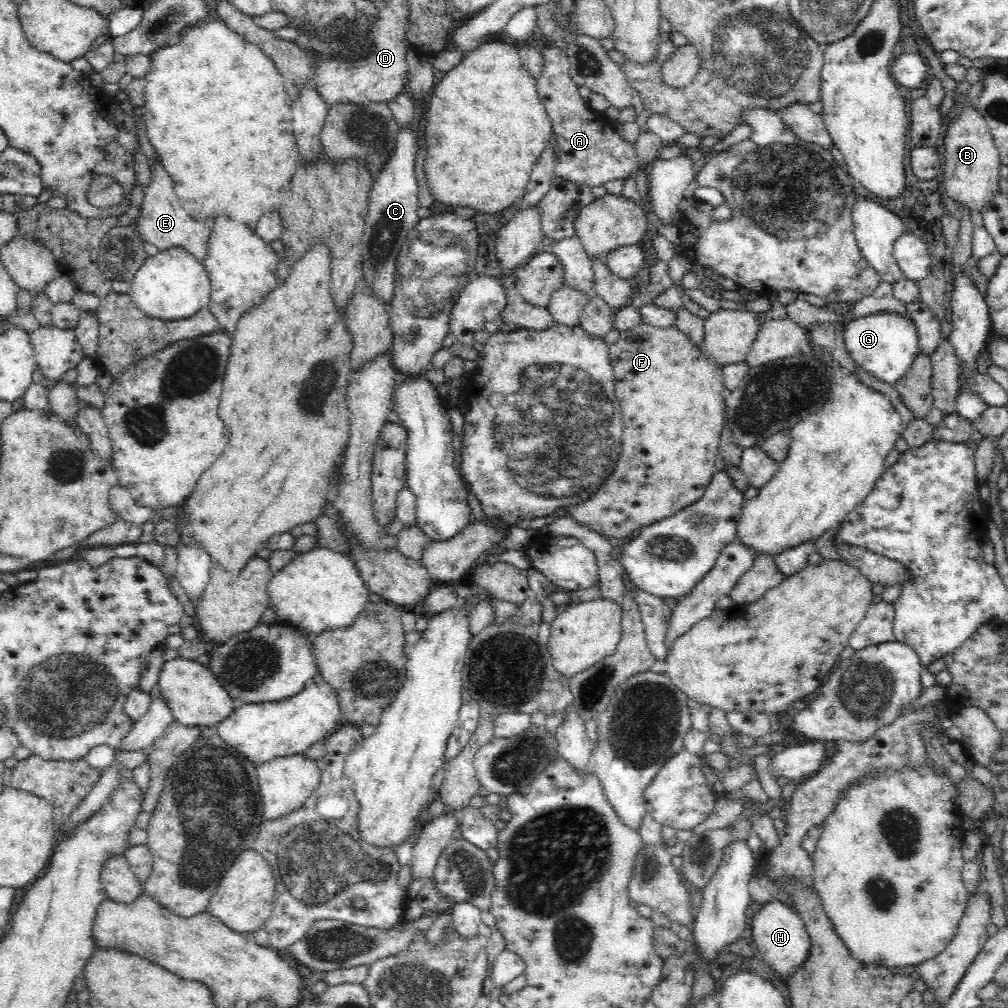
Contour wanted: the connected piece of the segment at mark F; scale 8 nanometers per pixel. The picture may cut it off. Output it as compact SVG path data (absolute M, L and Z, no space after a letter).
M640 325L635 328L620 332L620 339L616 343L609 346L608 355L612 364L612 371L615 376L615 396L621 407L621 423L623 426L621 441L619 442L619 459L616 460L614 471L610 476L604 479L600 486L590 498L584 502L575 504L574 507L565 509L565 516L573 518L576 522L584 525L590 530L606 536L613 542L620 542L630 539L634 536L636 530L640 530L672 516L681 509L688 508L693 501L700 500L704 496L706 487L716 473L716 456L719 454L719 438L720 431L725 419L725 396L728 396L727 386L724 386L722 380L723 370L721 366L716 365L712 361L712 357L708 357L706 351L698 351L694 344L688 341L688 337L684 333L678 331L674 325L669 328L655 328L654 325Z

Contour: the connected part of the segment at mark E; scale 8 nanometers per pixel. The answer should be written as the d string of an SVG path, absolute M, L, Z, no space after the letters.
M163 166L154 168L152 184L146 190L146 200L144 200L144 206L142 206L142 216L139 216L133 223L144 241L148 244L154 244L159 252L164 252L170 248L184 248L191 252L196 260L203 263L207 255L214 223L214 219L200 219L190 216L183 205L180 204L179 197L176 196L174 183L166 169Z

